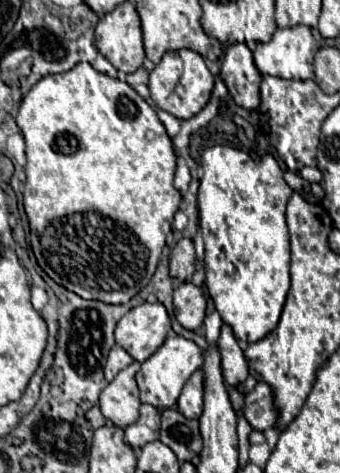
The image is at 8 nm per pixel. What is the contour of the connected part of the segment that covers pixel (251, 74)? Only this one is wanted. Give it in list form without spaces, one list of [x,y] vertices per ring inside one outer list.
[[[234,43],[226,49],[220,77],[226,81],[236,105],[256,109],[256,103],[260,103],[262,75],[256,71],[252,51],[246,43]]]

